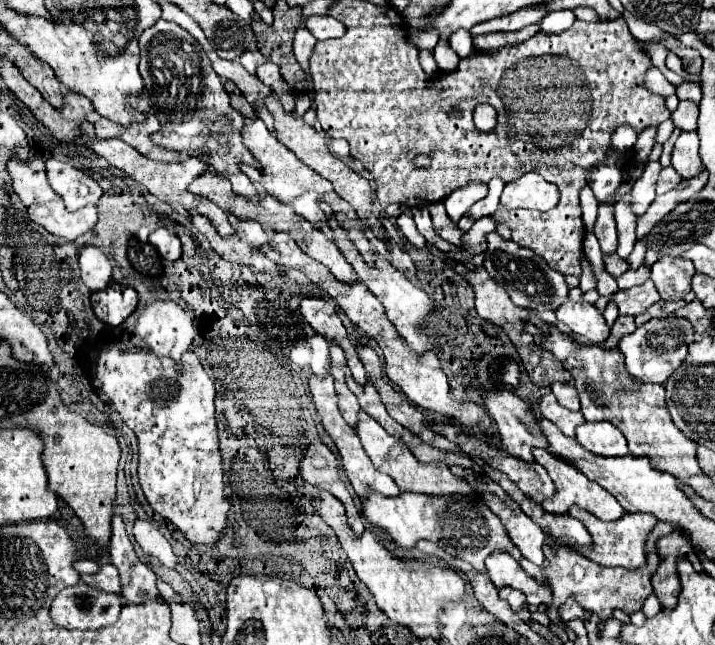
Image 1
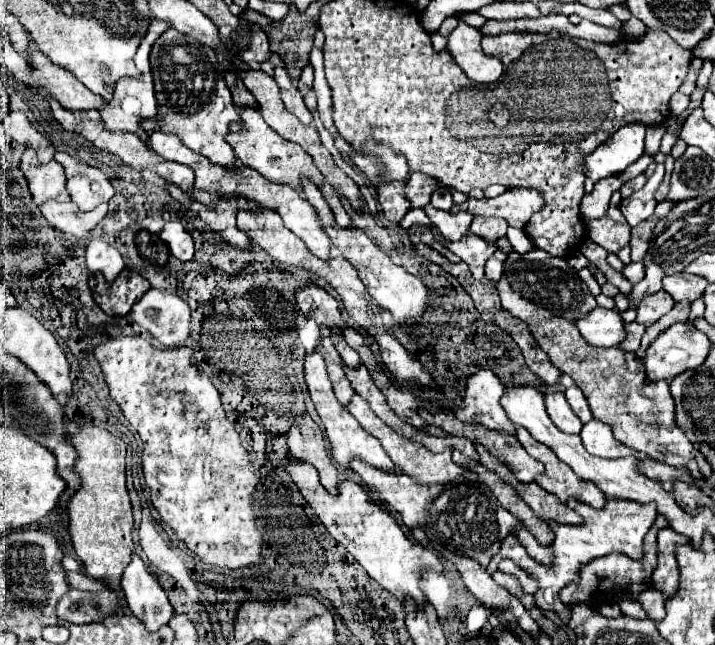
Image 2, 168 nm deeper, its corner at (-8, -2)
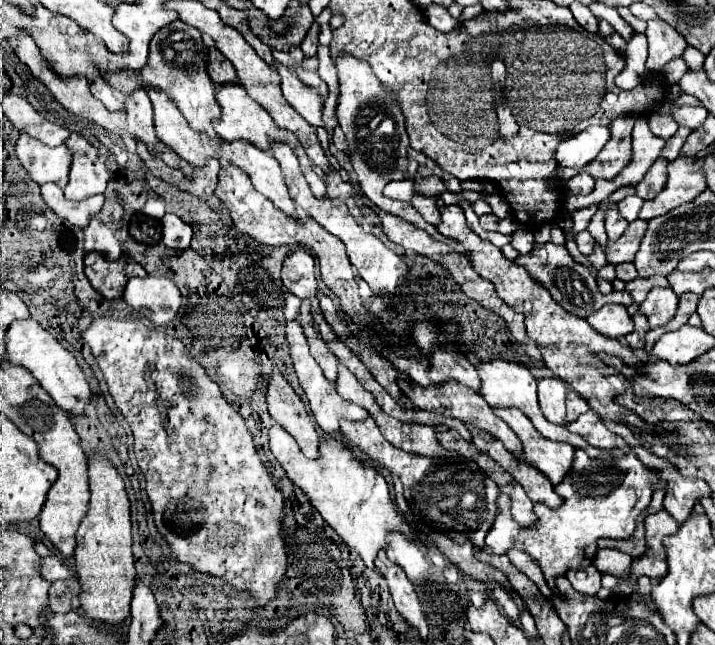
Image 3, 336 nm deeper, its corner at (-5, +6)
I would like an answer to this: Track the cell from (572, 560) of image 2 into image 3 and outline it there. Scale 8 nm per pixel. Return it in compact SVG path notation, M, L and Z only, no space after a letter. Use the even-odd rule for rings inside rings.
M581 449L575 451L573 473L569 473L569 477L565 477L565 481L555 487L555 493L561 495L565 503L557 509L549 509L537 503L533 511L537 513L539 521L533 527L521 527L517 521L513 521L509 497L499 495L499 515L493 523L493 529L485 537L485 545L491 549L491 553L505 553L507 549L529 553L533 561L537 561L537 565L541 567L547 585L557 597L555 579L565 577L569 569L587 567L587 559L595 559L597 539L629 539L635 533L637 525L637 521L629 517L637 517L641 511L647 509L651 501L651 493L645 493L645 483L653 483L653 477L657 479L657 471L645 467L633 453L623 453L615 457L617 465L605 465L605 461L591 459ZM615 497L625 497L625 501L621 501L625 505L615 505ZM629 503L633 503L633 507L629 507Z

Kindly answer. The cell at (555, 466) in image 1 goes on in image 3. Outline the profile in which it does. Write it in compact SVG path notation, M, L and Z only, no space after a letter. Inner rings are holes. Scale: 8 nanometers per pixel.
M495 409L497 415L515 431L523 443L523 461L537 467L549 477L553 485L559 485L573 467L575 449L569 443L557 443L541 437L531 421L519 409Z

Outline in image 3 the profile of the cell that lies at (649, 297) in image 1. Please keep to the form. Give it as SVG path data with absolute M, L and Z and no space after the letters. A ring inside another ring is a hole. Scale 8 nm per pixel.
M653 287L647 299L639 305L639 311L647 317L651 327L663 325L673 317L679 297L669 287Z

